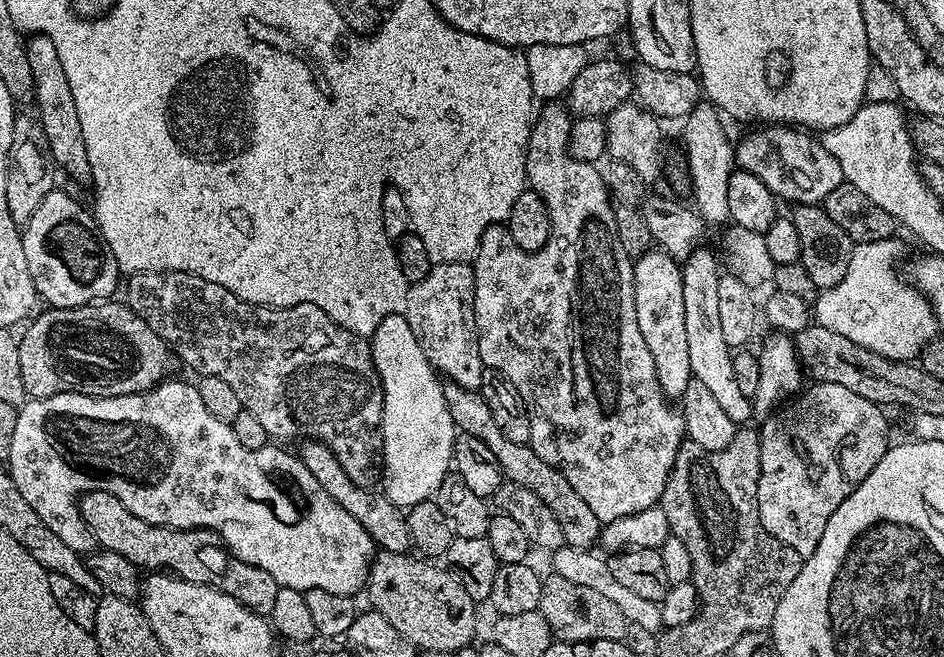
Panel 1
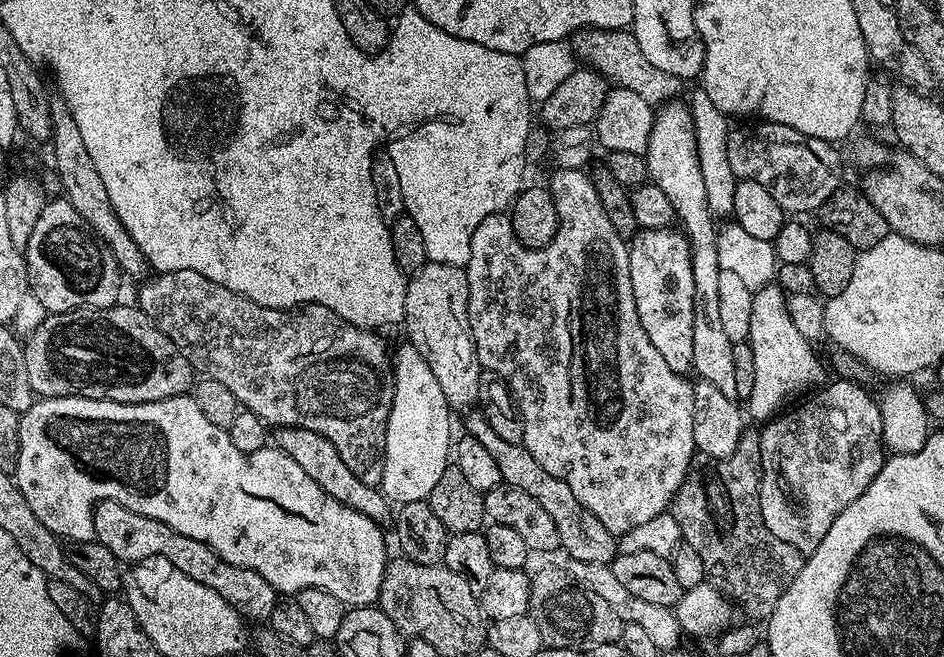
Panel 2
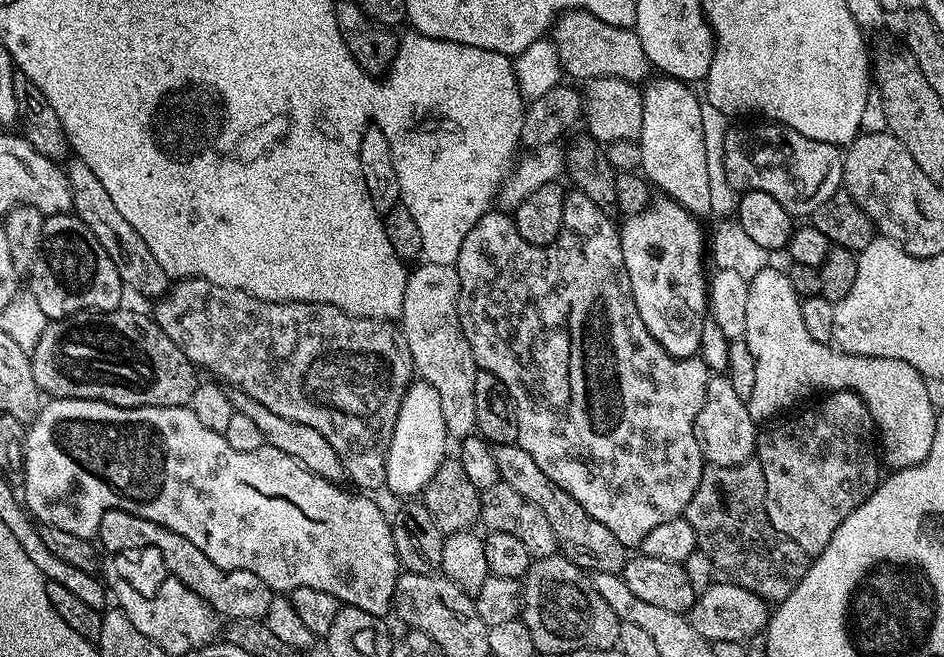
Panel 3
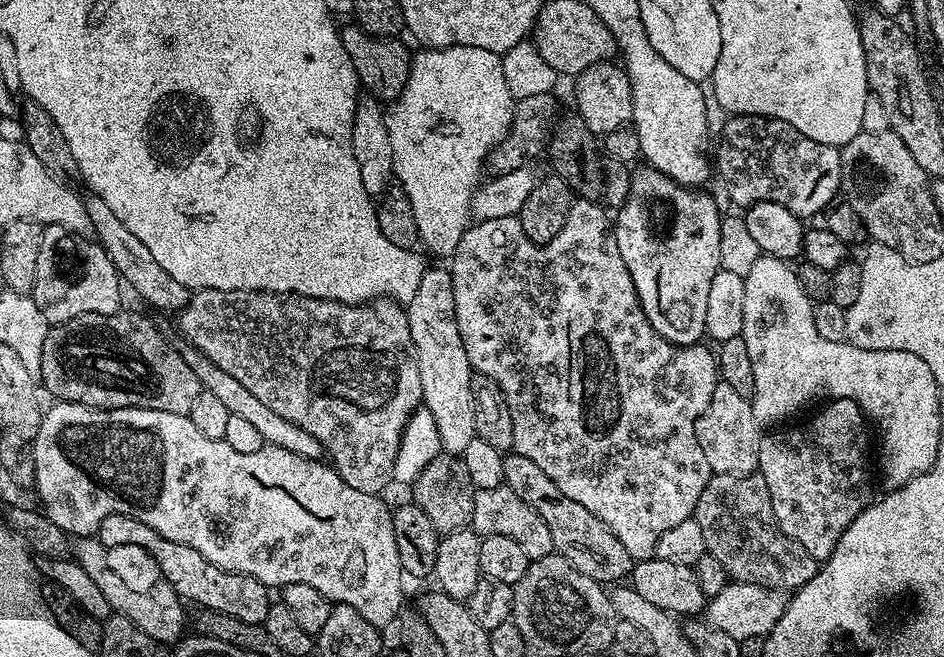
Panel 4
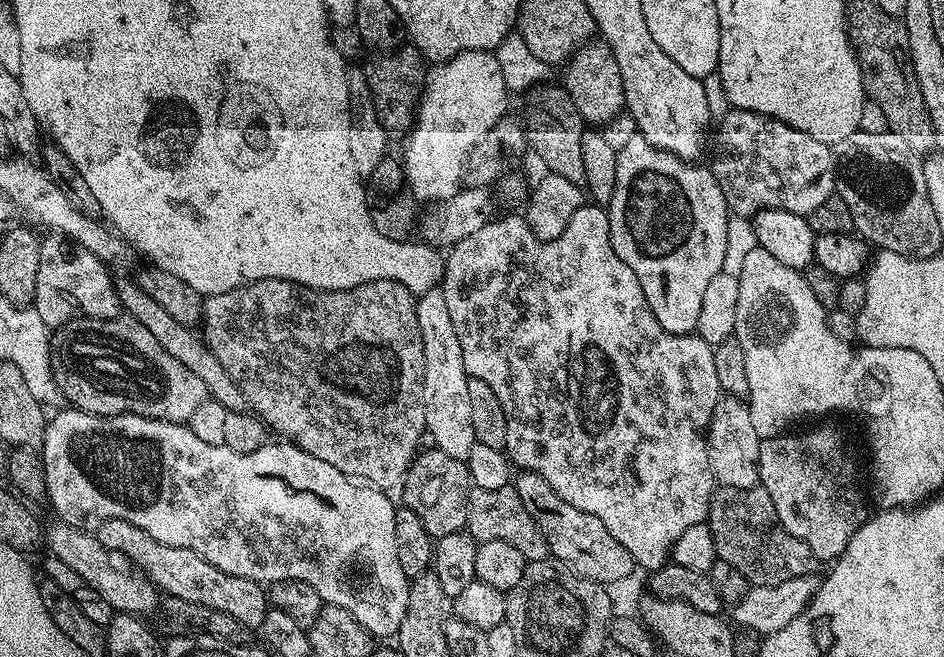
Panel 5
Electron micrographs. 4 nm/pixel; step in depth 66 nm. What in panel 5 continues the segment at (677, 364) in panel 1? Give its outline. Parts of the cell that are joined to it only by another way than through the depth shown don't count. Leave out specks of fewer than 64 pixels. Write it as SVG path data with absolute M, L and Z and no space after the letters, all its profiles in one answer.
M638 134L616 154L614 198L606 205L614 254L618 254L618 258L622 258L622 262L638 274L642 294L646 294L646 302L654 318L658 318L658 322L662 322L662 330L670 330L670 334L696 332L706 286L713 280L714 274L723 271L730 213L722 186L718 186L711 167L704 165L703 168L702 165L655 148Z

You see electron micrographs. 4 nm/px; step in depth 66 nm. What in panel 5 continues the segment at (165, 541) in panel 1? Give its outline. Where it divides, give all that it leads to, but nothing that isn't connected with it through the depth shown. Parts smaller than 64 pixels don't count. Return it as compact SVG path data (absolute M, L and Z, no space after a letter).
M110 518L95 529L94 534L106 550L118 550L126 554L136 563L152 583L165 597L182 598L186 602L202 602L202 606L210 606L214 610L222 610L222 614L230 614L238 622L242 622L249 630L259 629L269 610L265 589L253 580L238 578L234 574L226 574L218 570L218 566L210 566L206 558L194 554L194 550L182 550L178 546L166 546L166 542L158 542L158 538L150 538L146 530L126 522L122 518Z

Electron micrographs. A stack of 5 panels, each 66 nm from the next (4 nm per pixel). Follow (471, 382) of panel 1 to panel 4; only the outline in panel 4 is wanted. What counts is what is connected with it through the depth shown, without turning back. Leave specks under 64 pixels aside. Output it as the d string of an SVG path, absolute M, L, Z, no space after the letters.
M429 267L424 271L406 311L416 347L418 374L422 374L423 405L434 414L441 449L449 456L463 457L467 444L476 437L474 394L470 391L470 378L474 373L466 358L466 346L462 346L462 334L458 334L451 271L447 267Z

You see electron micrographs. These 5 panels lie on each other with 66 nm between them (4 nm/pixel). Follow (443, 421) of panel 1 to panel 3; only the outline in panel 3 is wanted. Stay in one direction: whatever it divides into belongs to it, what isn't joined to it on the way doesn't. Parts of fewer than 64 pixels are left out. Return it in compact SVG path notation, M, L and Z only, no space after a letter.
M417 379L409 384L402 398L402 406L398 410L398 418L392 431L384 479L387 491L392 491L396 496L404 496L400 498L419 497L430 478L434 478L438 466L442 466L448 444L450 445L450 437L446 422L442 422L442 406L438 403L438 394L435 393L434 386Z

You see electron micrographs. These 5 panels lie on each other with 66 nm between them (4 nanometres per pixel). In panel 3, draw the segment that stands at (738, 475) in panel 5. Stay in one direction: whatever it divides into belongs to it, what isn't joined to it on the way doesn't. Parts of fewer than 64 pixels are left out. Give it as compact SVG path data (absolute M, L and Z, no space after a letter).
M712 374L708 377L706 398L696 419L696 437L705 461L709 465L738 466L756 456L758 424L750 418L750 410L745 400L738 398L734 386L730 386L727 375Z

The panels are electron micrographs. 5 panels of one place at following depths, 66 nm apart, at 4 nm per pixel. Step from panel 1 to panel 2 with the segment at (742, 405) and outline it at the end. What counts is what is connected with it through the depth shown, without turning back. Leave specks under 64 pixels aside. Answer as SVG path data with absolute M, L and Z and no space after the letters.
M679 99L669 100L655 109L650 130L650 142L646 159L648 180L670 198L674 206L676 220L692 251L690 271L694 274L694 362L692 368L699 379L718 386L726 398L736 400L734 379L734 344L726 335L720 321L718 303L718 224L706 202L706 186L702 182L702 166L698 164L696 131L692 121L692 110L687 103L679 104Z

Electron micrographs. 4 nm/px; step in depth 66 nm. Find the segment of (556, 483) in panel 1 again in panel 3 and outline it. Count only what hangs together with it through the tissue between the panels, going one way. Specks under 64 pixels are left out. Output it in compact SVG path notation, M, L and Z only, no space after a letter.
M497 444L493 447L492 453L503 484L514 486L514 490L518 490L522 498L534 502L534 506L538 506L538 510L546 514L546 519L554 529L554 538L559 551L566 559L589 574L623 573L626 559L625 544L618 542L618 538L614 538L614 534L610 534L610 530L606 530L606 526L598 522L598 518L590 518L590 514L586 514L586 510L582 510L582 506L578 506L578 502L574 502L574 498L570 498L570 494L566 494L562 486L550 482L550 478L542 474L542 469L534 463L534 458L530 458L530 454L526 454L526 450L522 450L520 444Z

